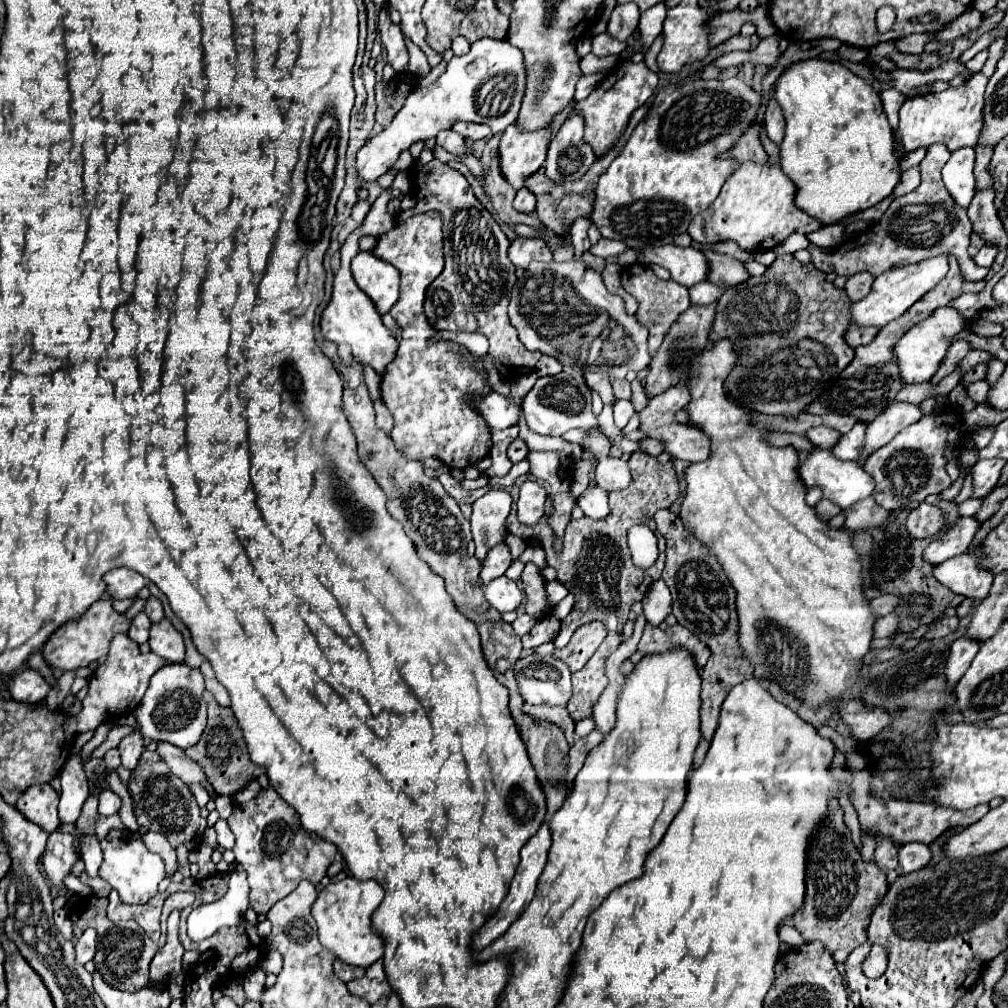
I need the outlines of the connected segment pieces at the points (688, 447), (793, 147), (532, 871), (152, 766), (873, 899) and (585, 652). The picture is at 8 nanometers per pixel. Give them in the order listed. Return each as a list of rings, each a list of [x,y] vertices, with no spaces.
[[[675,385],[671,389],[667,389],[665,393],[649,399],[647,407],[643,411],[639,411],[639,431],[643,431],[649,439],[657,439],[663,443],[665,453],[669,453],[675,459],[683,459],[687,463],[695,463],[695,461],[705,461],[709,457],[709,437],[701,431],[697,431],[695,427],[683,425],[675,419],[677,411],[681,407],[685,407],[685,403],[689,401],[689,391],[683,385]]]
[[[805,59],[793,63],[775,81],[773,99],[781,103],[787,131],[779,145],[783,171],[795,181],[795,203],[823,225],[835,223],[855,211],[883,201],[899,183],[899,159],[893,155],[893,129],[883,113],[879,93],[845,65],[825,59]]]
[[[545,821],[545,823],[539,827],[539,831],[537,831],[537,833],[525,843],[525,847],[521,849],[521,863],[519,863],[519,867],[517,867],[517,873],[515,873],[515,877],[513,877],[513,881],[511,881],[511,889],[509,889],[507,897],[503,899],[499,911],[489,919],[489,923],[485,923],[487,927],[483,927],[483,929],[473,937],[473,945],[475,945],[477,951],[481,951],[481,949],[487,947],[489,943],[493,943],[499,935],[503,935],[503,933],[509,929],[509,925],[511,925],[511,923],[525,911],[525,907],[531,903],[531,899],[533,899],[533,895],[535,895],[537,881],[539,881],[539,877],[541,877],[541,873],[543,873],[543,867],[545,867],[545,863],[547,863],[549,847],[551,847],[551,833],[549,833],[549,825],[547,825],[547,821]]]
[[[145,749],[141,755],[141,763],[135,767],[131,781],[129,781],[129,793],[133,797],[133,811],[137,817],[137,823],[143,825],[147,831],[159,831],[167,839],[171,839],[171,845],[177,849],[179,845],[195,845],[199,847],[203,839],[203,829],[207,827],[207,819],[201,819],[201,809],[189,791],[189,787],[177,777],[171,775],[167,763],[159,759],[157,751]]]
[[[823,827],[807,853],[807,893],[803,907],[791,917],[793,925],[807,943],[823,943],[835,963],[843,965],[855,947],[867,943],[869,917],[885,897],[887,887],[887,875],[875,863],[863,863],[851,839]]]
[[[593,621],[580,626],[573,634],[567,647],[553,651],[553,655],[569,665],[571,671],[579,671],[589,657],[595,653],[595,649],[605,639],[607,630],[600,621]]]

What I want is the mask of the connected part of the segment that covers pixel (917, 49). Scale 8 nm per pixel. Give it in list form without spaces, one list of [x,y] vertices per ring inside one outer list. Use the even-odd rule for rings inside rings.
[[[923,33],[923,35],[909,35],[905,39],[899,39],[895,45],[901,53],[923,53],[923,47],[931,41],[935,41],[933,33]]]

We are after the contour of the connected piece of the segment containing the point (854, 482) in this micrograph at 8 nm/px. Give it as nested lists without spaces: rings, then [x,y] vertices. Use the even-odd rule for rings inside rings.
[[[819,449],[813,451],[807,461],[801,463],[799,475],[801,475],[801,479],[807,487],[821,485],[823,487],[823,497],[831,499],[833,503],[837,503],[843,509],[847,509],[847,507],[855,505],[857,501],[869,497],[875,489],[875,479],[871,479],[871,475],[867,475],[867,471],[863,471],[863,467],[859,463],[839,461],[829,451],[819,451]]]

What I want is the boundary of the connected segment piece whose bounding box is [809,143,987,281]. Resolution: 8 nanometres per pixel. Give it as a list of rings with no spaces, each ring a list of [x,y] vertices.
[[[935,143],[927,149],[925,159],[919,163],[921,171],[921,185],[907,193],[905,197],[893,199],[889,209],[883,213],[879,223],[871,225],[867,233],[861,237],[851,239],[849,243],[837,247],[837,249],[821,249],[817,245],[809,245],[813,255],[813,265],[819,267],[825,273],[835,271],[837,275],[855,275],[861,271],[869,271],[871,275],[881,275],[893,267],[919,263],[923,259],[935,257],[939,253],[951,253],[957,257],[961,273],[965,275],[965,281],[981,281],[987,275],[987,269],[981,269],[973,263],[969,257],[969,237],[971,237],[971,221],[967,217],[967,211],[961,209],[949,191],[945,189],[941,181],[941,169],[949,159],[947,147],[941,143]]]

